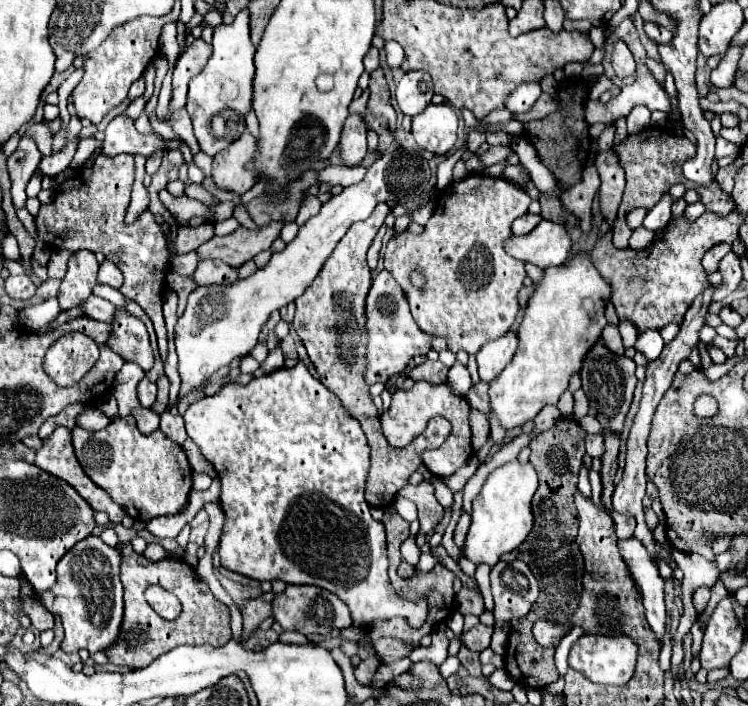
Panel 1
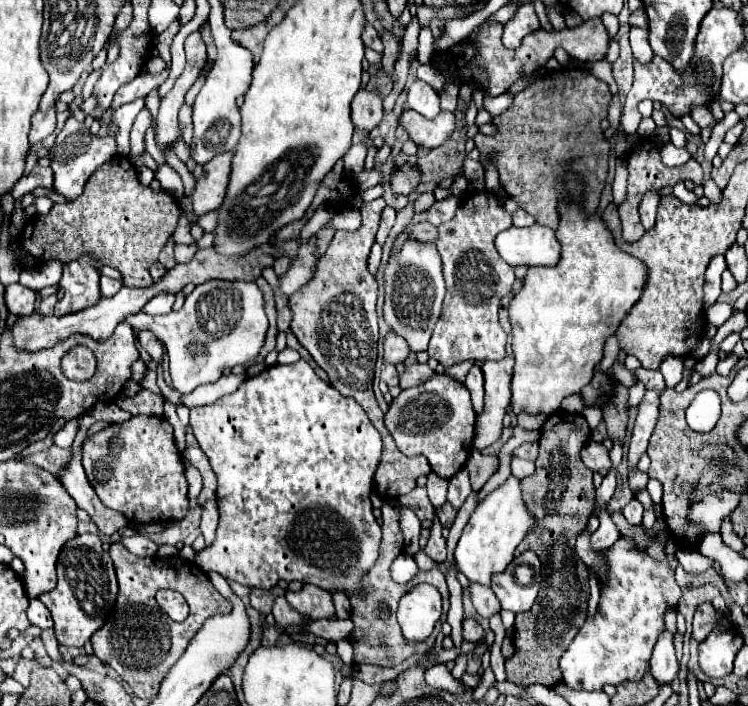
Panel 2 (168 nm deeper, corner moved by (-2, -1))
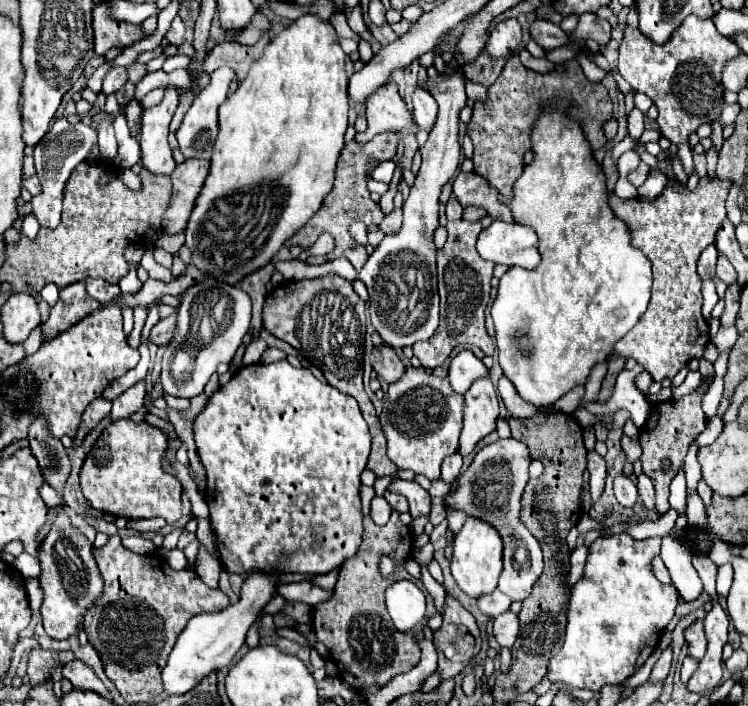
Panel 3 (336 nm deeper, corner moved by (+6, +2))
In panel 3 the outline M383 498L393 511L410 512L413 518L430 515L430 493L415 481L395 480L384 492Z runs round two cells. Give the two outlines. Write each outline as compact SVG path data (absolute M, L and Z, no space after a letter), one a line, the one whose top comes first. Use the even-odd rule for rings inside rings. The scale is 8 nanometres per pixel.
M395 480L387 489L396 491L407 499L409 511L414 519L419 516L430 515L431 496L420 484L415 481Z
M386 489L383 498L392 506L393 511L398 511L398 513L410 512L408 501L402 494Z

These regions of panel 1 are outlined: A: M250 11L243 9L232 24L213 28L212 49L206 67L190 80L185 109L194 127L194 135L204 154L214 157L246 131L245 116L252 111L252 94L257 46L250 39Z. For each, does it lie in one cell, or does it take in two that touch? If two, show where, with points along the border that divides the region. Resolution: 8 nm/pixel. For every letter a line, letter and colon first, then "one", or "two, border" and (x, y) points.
A: one

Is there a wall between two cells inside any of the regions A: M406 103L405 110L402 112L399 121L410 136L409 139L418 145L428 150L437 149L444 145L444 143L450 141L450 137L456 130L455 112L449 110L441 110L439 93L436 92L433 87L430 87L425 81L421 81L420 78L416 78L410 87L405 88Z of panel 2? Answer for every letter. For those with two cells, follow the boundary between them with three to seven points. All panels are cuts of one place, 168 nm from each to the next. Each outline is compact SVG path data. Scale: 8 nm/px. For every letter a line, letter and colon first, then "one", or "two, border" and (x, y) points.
A: two, border (406, 108), (416, 110), (427, 118), (435, 117), (441, 110)

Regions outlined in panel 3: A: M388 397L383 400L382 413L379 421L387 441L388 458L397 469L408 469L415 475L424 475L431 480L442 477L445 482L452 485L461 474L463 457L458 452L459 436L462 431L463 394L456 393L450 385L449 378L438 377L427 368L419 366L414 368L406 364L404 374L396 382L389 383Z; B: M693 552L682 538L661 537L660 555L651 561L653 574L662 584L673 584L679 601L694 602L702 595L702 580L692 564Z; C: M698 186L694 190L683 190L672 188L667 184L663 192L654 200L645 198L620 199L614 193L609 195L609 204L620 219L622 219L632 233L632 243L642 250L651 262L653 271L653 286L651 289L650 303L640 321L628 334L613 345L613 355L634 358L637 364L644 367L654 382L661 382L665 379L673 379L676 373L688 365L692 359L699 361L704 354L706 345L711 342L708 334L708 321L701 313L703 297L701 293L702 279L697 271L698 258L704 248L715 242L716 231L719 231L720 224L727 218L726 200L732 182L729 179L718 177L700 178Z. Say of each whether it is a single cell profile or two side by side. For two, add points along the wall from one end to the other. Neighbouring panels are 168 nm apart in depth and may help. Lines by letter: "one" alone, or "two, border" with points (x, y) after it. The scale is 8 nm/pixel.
A: two, border (457, 451), (448, 455), (441, 462), (441, 476)
B: two, border (660, 555), (669, 573), (671, 583)
C: one

